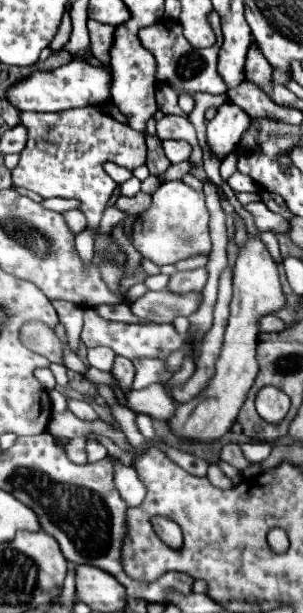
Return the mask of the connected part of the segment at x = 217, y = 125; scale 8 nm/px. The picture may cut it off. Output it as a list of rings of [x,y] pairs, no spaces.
[[[228,101],[218,107],[216,117],[206,123],[206,145],[210,153],[218,161],[226,159],[236,149],[248,127],[250,117],[238,105]]]

